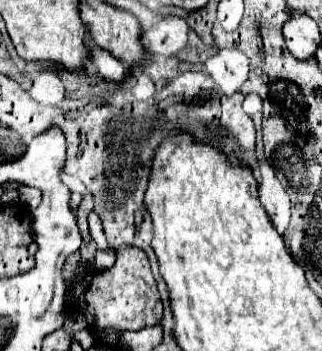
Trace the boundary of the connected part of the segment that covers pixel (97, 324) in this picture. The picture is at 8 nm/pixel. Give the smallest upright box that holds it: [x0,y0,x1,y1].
[66,247,162,331]

